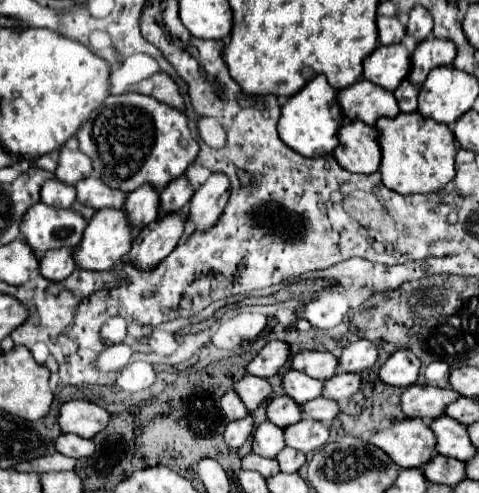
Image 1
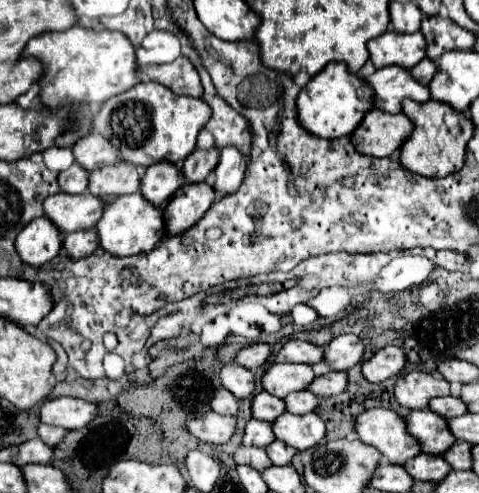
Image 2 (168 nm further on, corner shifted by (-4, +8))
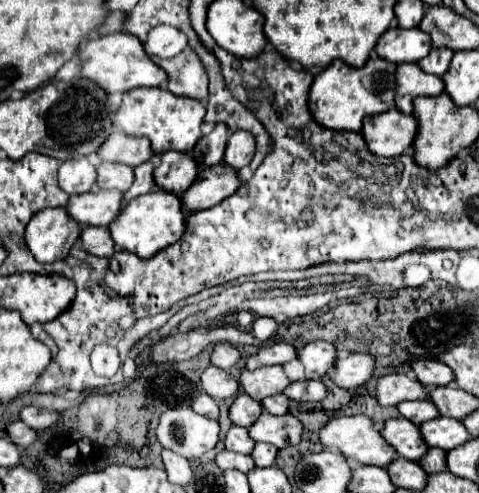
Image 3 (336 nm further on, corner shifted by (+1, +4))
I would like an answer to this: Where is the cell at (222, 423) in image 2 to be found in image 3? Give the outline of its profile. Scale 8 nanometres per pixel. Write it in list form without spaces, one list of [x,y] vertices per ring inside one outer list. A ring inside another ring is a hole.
[[[184,406],[162,412],[156,426],[158,442],[188,460],[198,460],[204,452],[212,450],[218,442],[218,432],[216,420]]]

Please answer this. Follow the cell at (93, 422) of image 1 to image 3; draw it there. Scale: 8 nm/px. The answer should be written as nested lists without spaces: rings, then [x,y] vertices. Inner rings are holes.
[[[24,406],[20,410],[20,420],[34,428],[34,430],[40,430],[40,428],[48,428],[52,426],[56,420],[58,420],[58,412],[52,412],[52,410],[40,410],[36,406]]]

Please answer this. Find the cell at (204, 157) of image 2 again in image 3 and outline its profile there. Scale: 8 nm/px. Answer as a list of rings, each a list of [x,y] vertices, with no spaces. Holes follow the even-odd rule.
[[[216,124],[214,130],[208,136],[202,136],[194,148],[194,156],[204,164],[212,166],[222,162],[224,150],[228,142],[228,126],[226,124]]]

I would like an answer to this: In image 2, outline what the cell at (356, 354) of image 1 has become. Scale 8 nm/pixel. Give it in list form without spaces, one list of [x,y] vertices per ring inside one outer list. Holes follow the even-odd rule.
[[[341,334],[331,340],[325,350],[325,362],[333,370],[349,370],[355,366],[365,354],[365,344],[355,334]]]

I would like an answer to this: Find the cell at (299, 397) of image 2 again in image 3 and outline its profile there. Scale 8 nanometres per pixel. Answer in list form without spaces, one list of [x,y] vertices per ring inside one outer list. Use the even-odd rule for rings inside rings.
[[[276,394],[276,396],[268,396],[264,400],[260,400],[262,408],[268,412],[268,414],[286,414],[288,412],[288,398],[282,396],[282,394]]]

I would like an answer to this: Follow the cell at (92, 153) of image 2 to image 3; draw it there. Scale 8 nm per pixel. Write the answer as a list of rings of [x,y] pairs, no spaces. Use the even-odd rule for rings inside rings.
[[[112,132],[110,138],[100,146],[98,154],[102,156],[102,160],[124,162],[124,164],[130,164],[130,166],[144,164],[154,156],[152,150],[150,150],[148,138],[128,136],[124,132]]]

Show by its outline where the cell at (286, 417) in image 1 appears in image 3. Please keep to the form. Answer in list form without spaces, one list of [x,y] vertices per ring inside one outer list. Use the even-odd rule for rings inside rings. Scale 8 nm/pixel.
[[[240,392],[234,398],[232,406],[228,408],[228,416],[230,416],[232,424],[234,426],[244,426],[244,428],[252,426],[260,414],[262,414],[262,404],[248,398],[244,392]]]

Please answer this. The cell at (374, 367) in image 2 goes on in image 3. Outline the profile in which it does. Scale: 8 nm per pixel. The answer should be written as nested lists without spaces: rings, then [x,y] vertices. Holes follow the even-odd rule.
[[[356,352],[338,356],[330,378],[338,388],[358,388],[372,378],[372,372],[374,372],[374,358],[370,354]]]

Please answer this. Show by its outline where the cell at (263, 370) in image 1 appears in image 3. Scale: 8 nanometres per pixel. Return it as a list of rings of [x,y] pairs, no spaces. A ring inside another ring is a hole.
[[[218,342],[214,348],[212,348],[212,354],[210,354],[210,362],[218,368],[232,368],[236,362],[240,360],[240,352],[236,346],[228,344],[228,342]]]

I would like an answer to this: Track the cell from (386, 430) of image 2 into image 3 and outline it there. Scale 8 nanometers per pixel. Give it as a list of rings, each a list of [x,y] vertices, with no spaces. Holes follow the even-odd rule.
[[[368,416],[332,418],[318,434],[326,450],[338,450],[348,462],[388,466],[396,452],[382,440]]]

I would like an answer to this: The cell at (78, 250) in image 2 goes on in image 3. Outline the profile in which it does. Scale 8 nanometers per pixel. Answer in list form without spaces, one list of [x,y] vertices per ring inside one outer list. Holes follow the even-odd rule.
[[[92,226],[82,228],[80,244],[86,252],[94,256],[112,256],[116,246],[112,244],[112,236],[108,236],[108,228],[92,228]]]

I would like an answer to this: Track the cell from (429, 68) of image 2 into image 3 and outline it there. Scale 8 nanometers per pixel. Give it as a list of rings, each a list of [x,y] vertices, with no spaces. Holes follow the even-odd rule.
[[[432,48],[430,54],[424,60],[420,60],[418,64],[424,72],[442,76],[448,70],[448,64],[450,64],[452,56],[454,56],[454,50],[450,50],[450,48]]]

